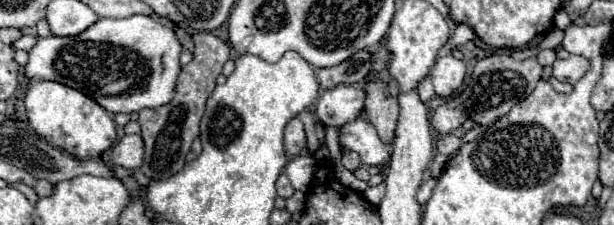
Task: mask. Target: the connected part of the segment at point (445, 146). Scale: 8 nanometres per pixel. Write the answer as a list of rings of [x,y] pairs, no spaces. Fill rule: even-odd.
[[[448,134],[448,136],[444,136],[440,142],[438,142],[438,152],[440,154],[446,154],[446,156],[454,156],[458,150],[460,150],[460,146],[462,146],[462,140],[460,138],[456,138],[454,134]]]

